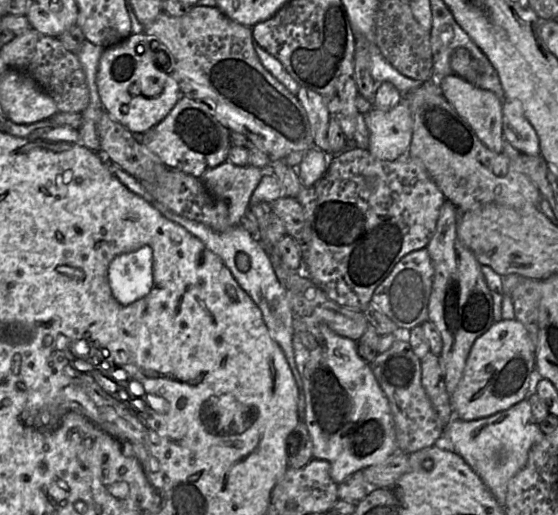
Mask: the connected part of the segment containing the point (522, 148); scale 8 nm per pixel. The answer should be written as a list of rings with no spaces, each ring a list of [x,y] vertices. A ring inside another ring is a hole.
[[[505,99],[502,106],[503,136],[520,152],[539,155],[539,138],[517,100]]]

